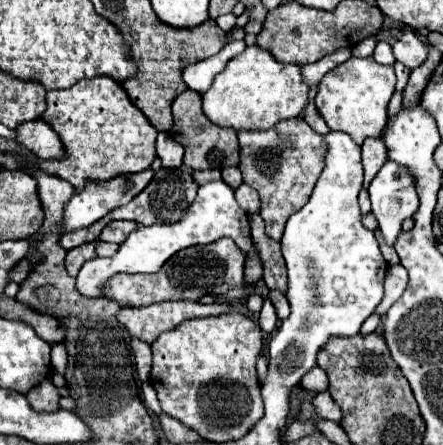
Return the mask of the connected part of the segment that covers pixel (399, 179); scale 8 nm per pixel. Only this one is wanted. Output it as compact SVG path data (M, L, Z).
M387 160L383 164L383 168L377 172L377 176L371 180L369 186L369 196L371 196L371 206L373 206L373 214L379 222L383 240L387 246L393 246L399 232L401 232L401 224L405 218L411 218L417 208L419 208L419 198L417 198L417 190L415 190L415 176L411 174L409 168Z

